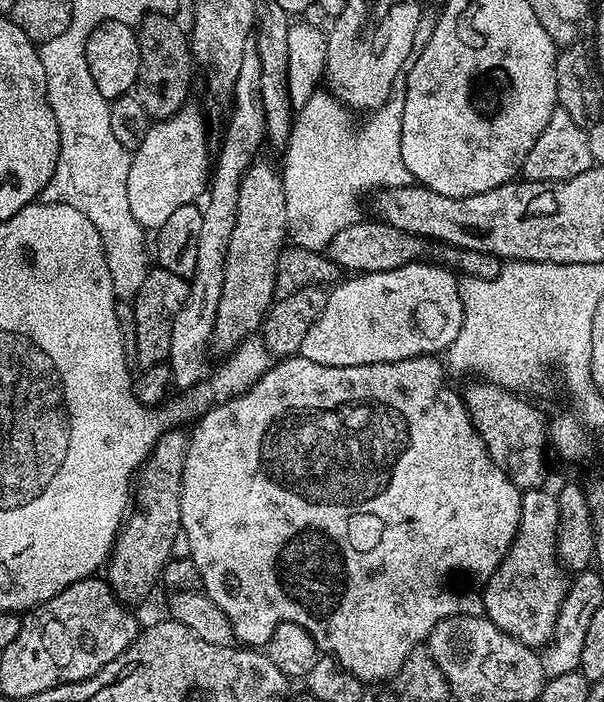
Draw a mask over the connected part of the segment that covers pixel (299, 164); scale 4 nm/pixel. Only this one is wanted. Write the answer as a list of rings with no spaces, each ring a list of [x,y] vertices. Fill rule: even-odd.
[[[403,79],[396,80],[388,101],[371,113],[357,132],[351,128],[349,109],[331,91],[317,90],[298,110],[282,163],[288,234],[295,247],[311,252],[327,249],[338,230],[361,219],[360,192],[413,183],[406,162],[402,162],[404,86]]]

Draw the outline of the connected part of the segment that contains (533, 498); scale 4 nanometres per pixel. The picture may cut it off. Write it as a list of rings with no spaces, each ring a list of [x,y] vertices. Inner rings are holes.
[[[543,487],[530,488],[521,495],[520,521],[514,542],[482,593],[483,615],[493,620],[506,634],[534,649],[547,645],[552,639],[570,583],[556,554],[560,501],[555,491],[544,491]]]

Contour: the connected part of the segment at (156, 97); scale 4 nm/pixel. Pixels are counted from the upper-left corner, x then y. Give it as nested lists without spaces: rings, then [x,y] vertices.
[[[153,12],[139,21],[136,28],[140,73],[136,79],[134,95],[142,108],[153,120],[165,120],[179,112],[189,101],[188,91],[192,88],[192,66],[194,59],[189,44],[189,33],[184,32],[172,21],[171,15]]]

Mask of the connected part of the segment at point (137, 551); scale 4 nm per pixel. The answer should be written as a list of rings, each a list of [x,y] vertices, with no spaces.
[[[184,430],[163,432],[152,452],[145,458],[134,480],[134,504],[140,509],[125,519],[106,561],[106,579],[117,600],[140,600],[152,592],[169,560],[174,542],[182,535],[182,470],[186,466],[189,433]]]

